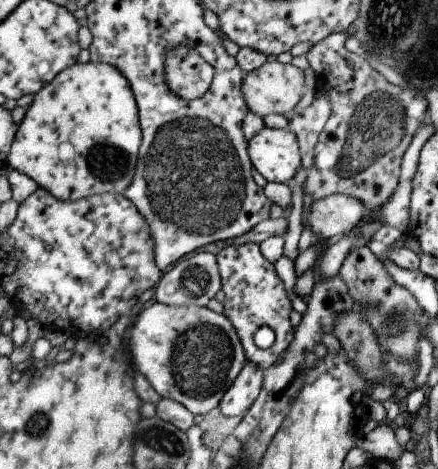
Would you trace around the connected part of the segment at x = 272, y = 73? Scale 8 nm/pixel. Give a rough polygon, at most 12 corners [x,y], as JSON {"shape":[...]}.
{"shape":[[266,61],[242,81],[248,111],[287,115],[303,97],[303,71]]}

